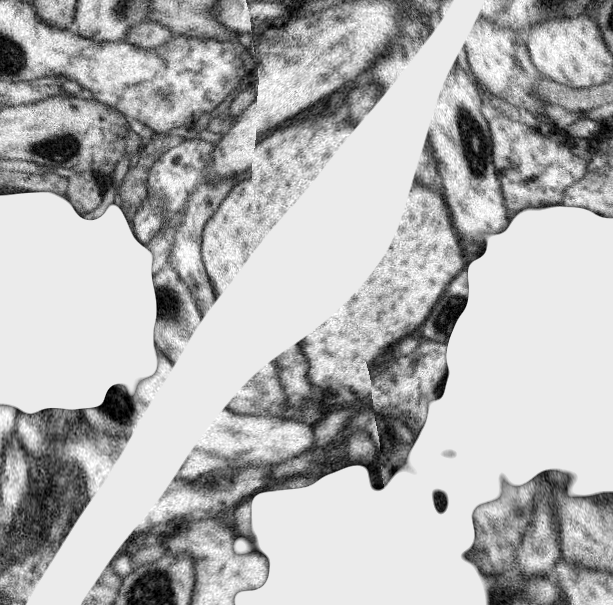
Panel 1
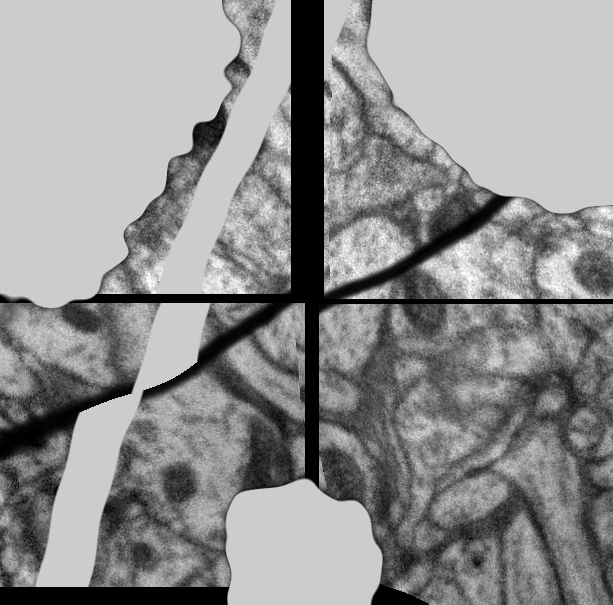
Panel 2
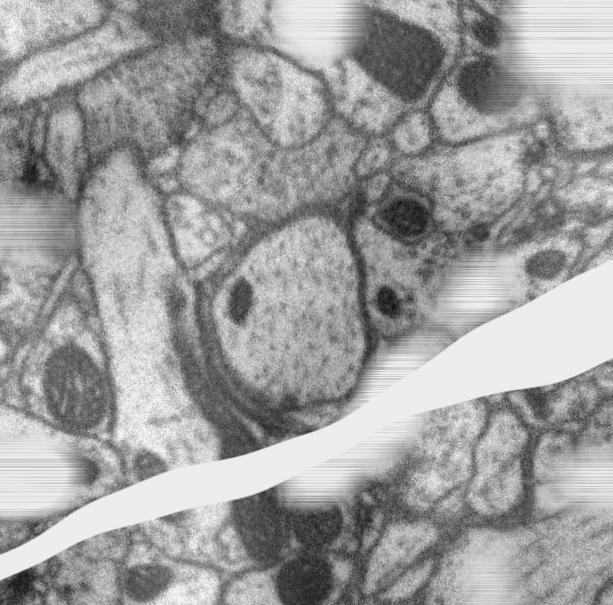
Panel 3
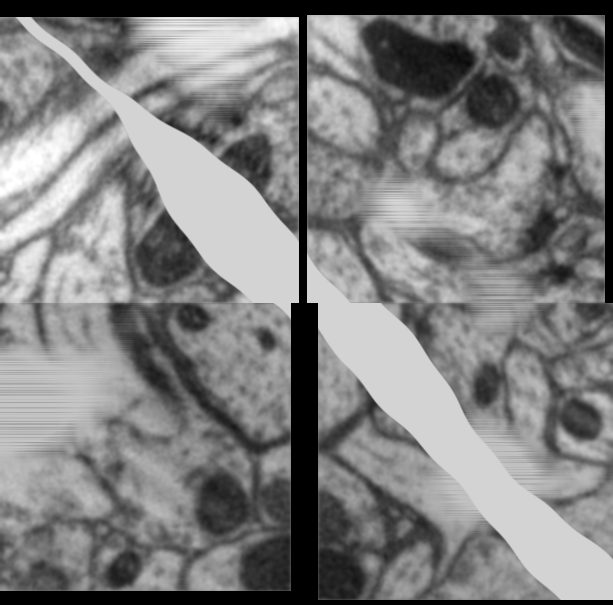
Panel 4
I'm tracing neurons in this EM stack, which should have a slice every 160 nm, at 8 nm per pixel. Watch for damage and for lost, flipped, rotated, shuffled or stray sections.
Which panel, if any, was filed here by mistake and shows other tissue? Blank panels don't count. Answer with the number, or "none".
none

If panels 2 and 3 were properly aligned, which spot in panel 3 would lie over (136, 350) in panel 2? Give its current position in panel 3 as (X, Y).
(146, 333)

